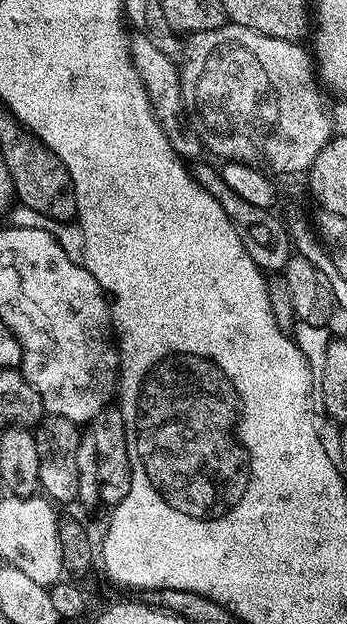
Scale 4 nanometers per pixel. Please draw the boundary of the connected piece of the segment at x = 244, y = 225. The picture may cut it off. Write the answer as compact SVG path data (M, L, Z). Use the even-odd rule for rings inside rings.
M205 159L198 160L197 166L192 166L191 172L197 182L203 186L219 203L219 207L223 207L223 211L229 218L233 220L233 226L237 229L239 239L245 245L247 255L251 255L251 259L262 271L281 271L284 270L291 254L291 242L289 240L288 228L276 217L272 208L264 209L263 207L251 207L251 203L247 203L247 199L237 195L221 178L220 168L215 164L208 165Z

